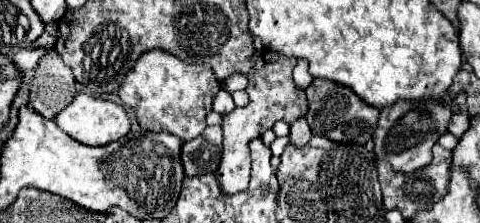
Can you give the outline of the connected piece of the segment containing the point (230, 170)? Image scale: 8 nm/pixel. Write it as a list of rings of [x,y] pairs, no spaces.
[[[264,52],[258,56],[254,68],[248,72],[248,98],[250,102],[242,108],[234,108],[230,114],[224,116],[222,128],[224,128],[224,152],[222,162],[218,166],[218,180],[222,184],[222,190],[226,194],[238,194],[246,190],[250,182],[250,148],[248,144],[254,138],[260,138],[268,128],[274,126],[276,120],[284,120],[288,124],[294,124],[300,116],[308,112],[306,94],[302,88],[298,88],[292,80],[292,70],[296,66],[296,58],[286,58],[276,52]]]

